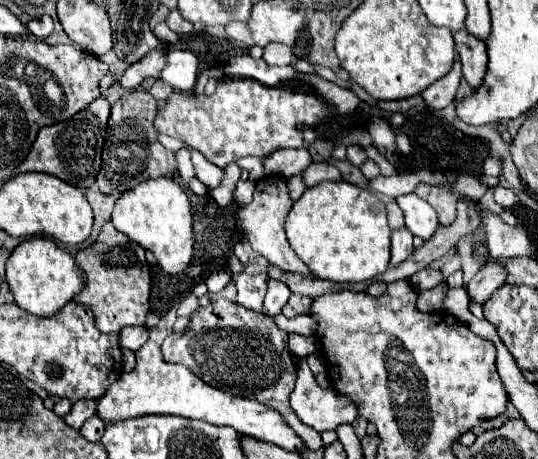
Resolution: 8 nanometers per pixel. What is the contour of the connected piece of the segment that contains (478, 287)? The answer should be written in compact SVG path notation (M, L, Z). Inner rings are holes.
M485 264L481 270L467 282L467 294L473 302L483 304L499 286L505 284L505 272L499 268L499 264Z

